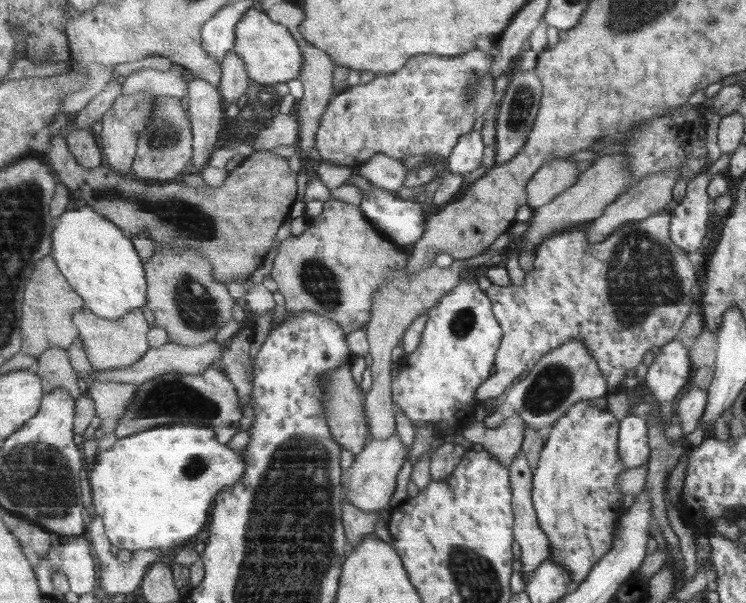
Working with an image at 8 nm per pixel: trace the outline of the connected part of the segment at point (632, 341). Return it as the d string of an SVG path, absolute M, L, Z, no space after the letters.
M661 211L657 215L650 215L649 218L642 219L641 221L630 221L621 226L618 226L607 238L603 238L601 242L587 243L587 238L584 233L584 224L574 226L572 229L565 231L558 231L551 234L545 241L541 242L537 249L535 249L533 264L531 270L524 274L524 284L520 286L507 285L497 286L491 284L486 289L487 297L493 303L493 315L500 322L500 329L503 331L503 336L500 338L500 346L496 350L496 369L491 377L486 378L476 390L476 400L478 402L487 401L488 398L500 399L500 397L507 392L511 380L515 380L521 372L527 372L533 365L547 352L553 348L561 346L569 342L572 338L578 338L588 350L590 357L595 361L598 369L601 371L602 377L605 379L606 394L615 393L616 391L623 390L623 385L620 385L626 372L634 372L636 366L642 362L643 354L647 350L651 350L653 346L663 346L666 342L675 338L677 332L683 325L687 314L689 314L691 302L691 286L695 283L695 268L691 266L687 259L687 254L681 251L679 247L671 243L669 235L669 222L671 220L670 212Z

